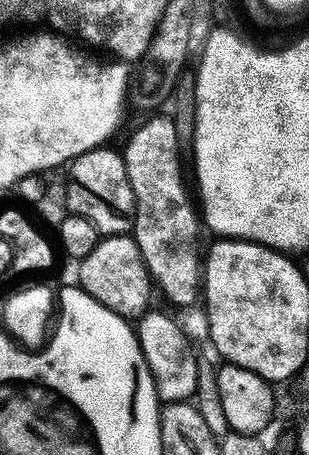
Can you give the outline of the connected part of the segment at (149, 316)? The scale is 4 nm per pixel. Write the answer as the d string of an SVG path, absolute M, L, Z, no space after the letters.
M149 310L139 317L135 325L140 349L146 358L146 366L154 378L156 395L164 402L188 402L196 392L200 380L200 364L188 336L164 312Z

